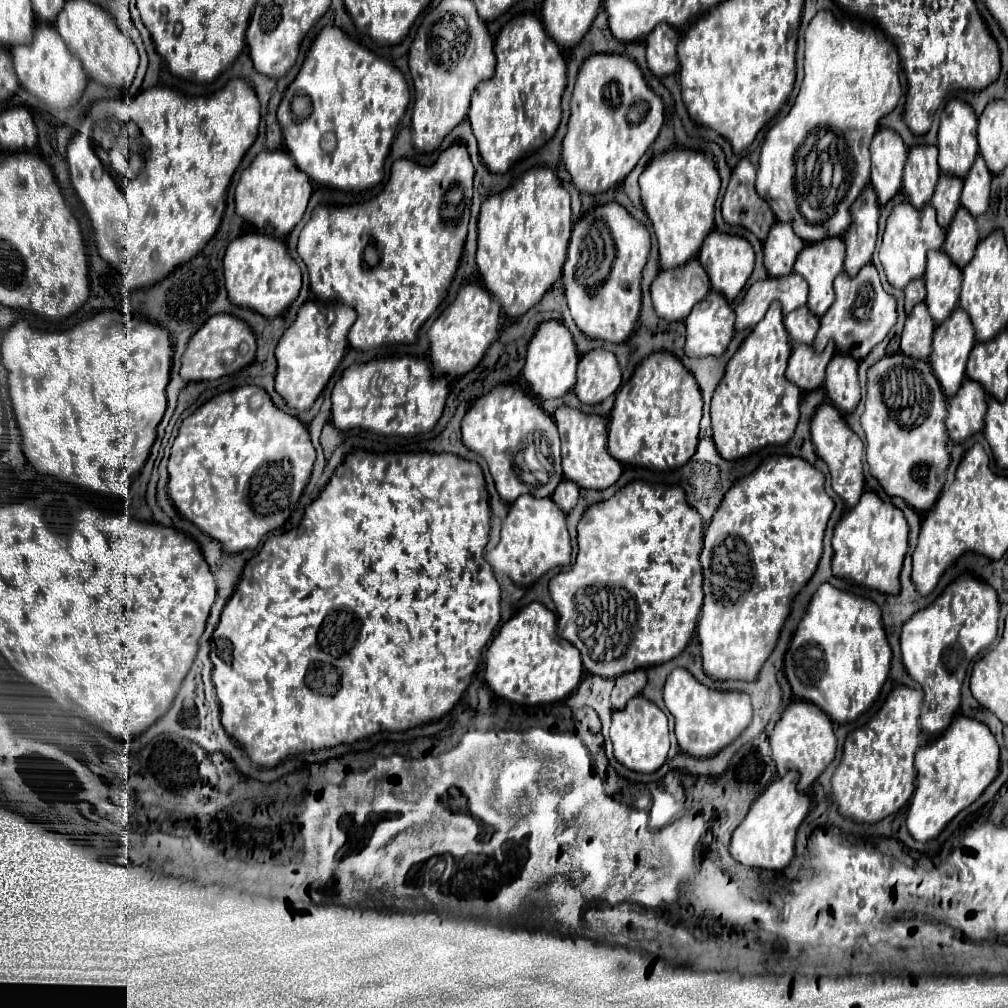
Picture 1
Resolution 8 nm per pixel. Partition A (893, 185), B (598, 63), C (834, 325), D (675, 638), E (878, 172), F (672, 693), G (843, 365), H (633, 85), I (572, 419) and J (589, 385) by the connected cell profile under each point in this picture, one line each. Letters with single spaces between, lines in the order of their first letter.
A E
B H
C
D
F
G
I
J

